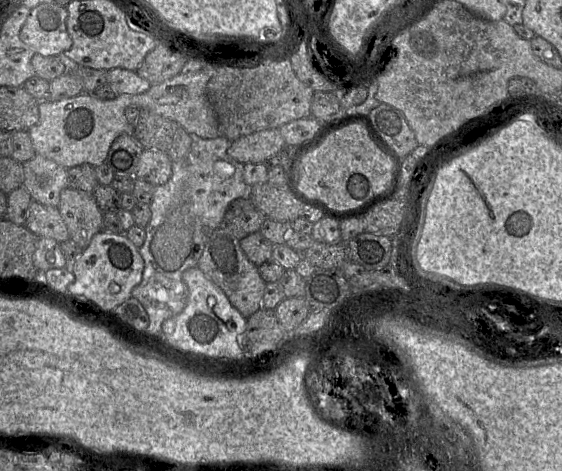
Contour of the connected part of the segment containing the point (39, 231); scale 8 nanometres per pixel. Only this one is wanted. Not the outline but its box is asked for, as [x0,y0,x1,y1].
[24,202,70,244]

